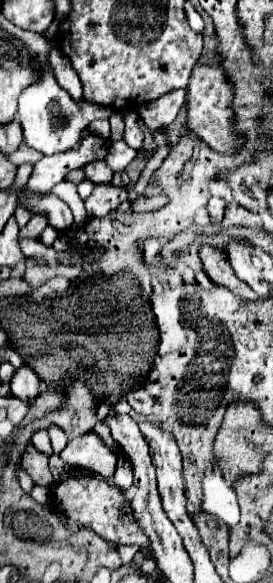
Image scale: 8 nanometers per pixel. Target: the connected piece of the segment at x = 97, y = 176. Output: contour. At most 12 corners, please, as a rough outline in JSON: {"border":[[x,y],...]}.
{"border":[[103,160],[87,164],[86,178],[110,184],[114,172]]}

